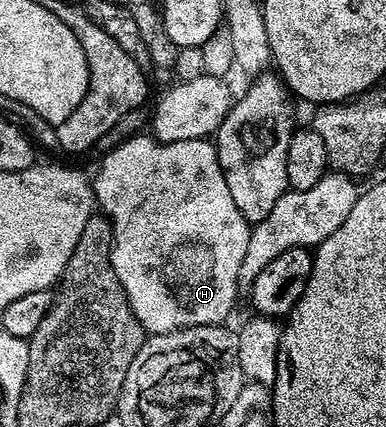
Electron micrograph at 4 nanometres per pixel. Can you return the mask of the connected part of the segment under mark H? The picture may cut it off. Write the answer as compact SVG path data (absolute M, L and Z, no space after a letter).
M151 134L136 135L125 143L120 143L100 163L96 171L96 179L91 180L94 203L103 214L108 216L112 224L112 268L118 277L122 289L128 298L130 309L134 317L144 326L148 335L161 335L177 331L183 327L197 327L198 325L220 325L232 311L236 303L236 291L240 281L242 259L246 257L246 245L250 245L252 227L238 213L238 205L234 205L234 197L230 197L230 188L226 186L226 177L222 173L222 165L216 156L216 148L207 138L187 139L173 143L161 143Z

